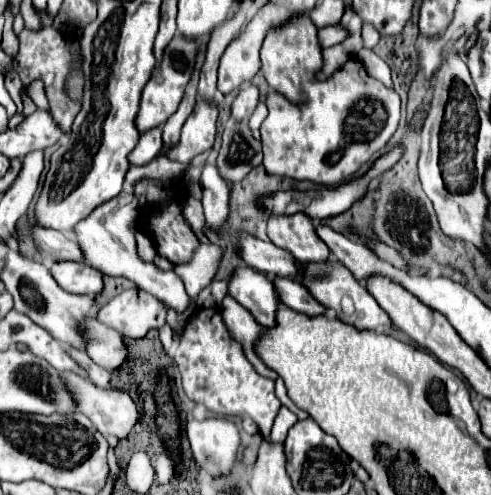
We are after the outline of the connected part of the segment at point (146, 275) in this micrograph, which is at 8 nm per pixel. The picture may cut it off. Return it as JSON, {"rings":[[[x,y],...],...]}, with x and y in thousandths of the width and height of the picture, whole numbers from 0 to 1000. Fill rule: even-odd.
{"rings":[[[244,388],[216,412],[204,412],[175,444],[155,453],[155,481],[171,509],[171,521],[183,537],[204,545],[208,554],[261,562],[277,578],[289,578],[301,594],[334,610],[338,618],[354,622],[358,634],[375,634],[387,622],[391,606],[379,594],[371,566],[350,545],[326,545],[318,533],[293,529],[281,517],[277,481],[273,481],[281,444],[285,444],[285,412],[269,388]]]}

